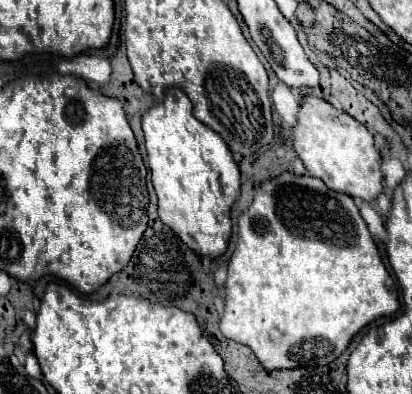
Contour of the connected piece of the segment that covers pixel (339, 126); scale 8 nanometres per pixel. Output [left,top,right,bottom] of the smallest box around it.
[293,97,383,203]

